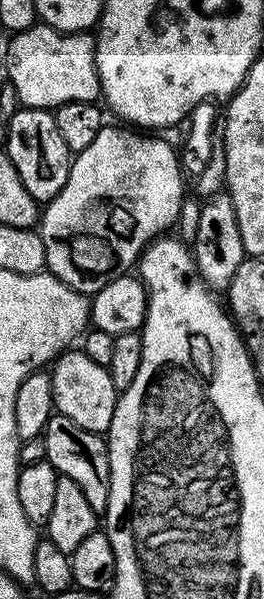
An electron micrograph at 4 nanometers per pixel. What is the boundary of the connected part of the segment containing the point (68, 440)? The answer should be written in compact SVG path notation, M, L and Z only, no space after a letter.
M54 413L45 426L43 443L45 442L44 461L57 469L58 475L75 480L83 496L87 496L87 504L98 512L104 512L111 496L111 472L109 470L109 443L95 432L87 432L87 428L79 428L67 416Z

